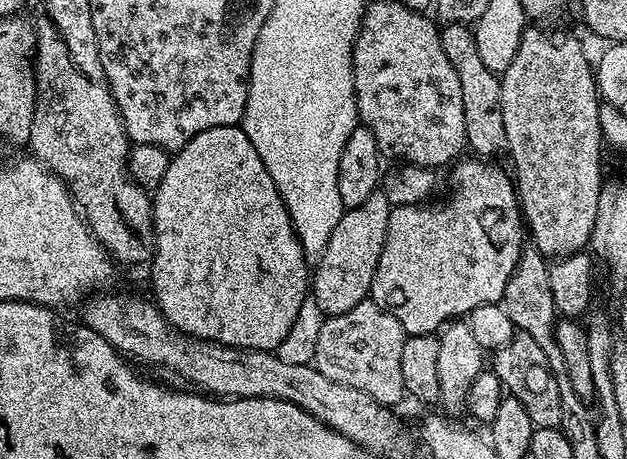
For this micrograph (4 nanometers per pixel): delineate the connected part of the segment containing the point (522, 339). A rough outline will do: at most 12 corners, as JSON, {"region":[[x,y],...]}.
{"region":[[516,334],[490,368],[536,428],[560,427],[556,375]]}

